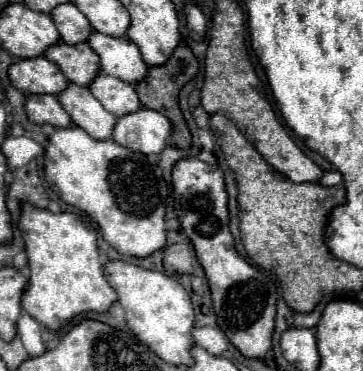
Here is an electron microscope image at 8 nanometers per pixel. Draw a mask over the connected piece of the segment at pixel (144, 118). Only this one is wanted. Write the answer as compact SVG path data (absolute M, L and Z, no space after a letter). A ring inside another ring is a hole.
M140 108L134 114L118 118L112 138L132 152L160 154L168 146L170 134L172 124L164 114Z

